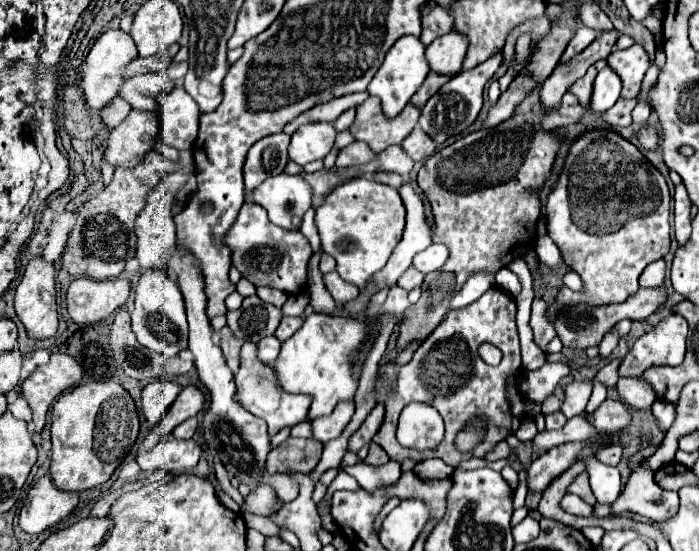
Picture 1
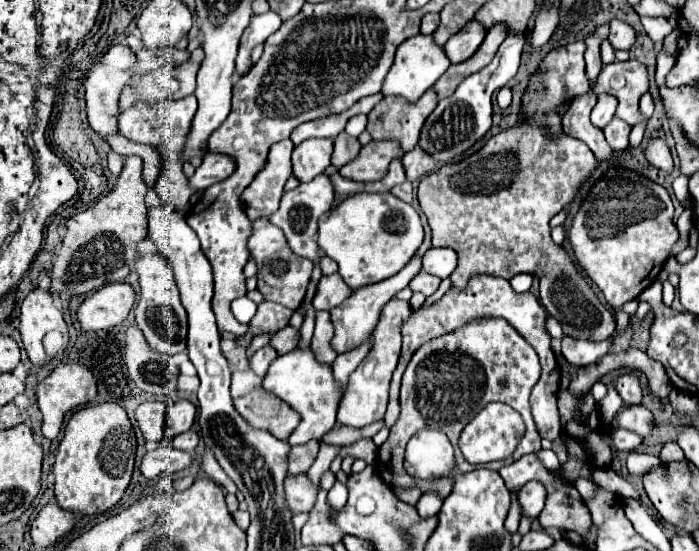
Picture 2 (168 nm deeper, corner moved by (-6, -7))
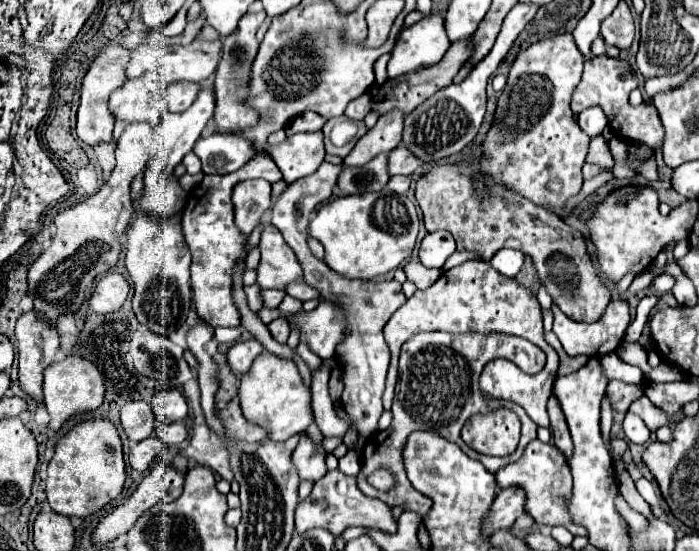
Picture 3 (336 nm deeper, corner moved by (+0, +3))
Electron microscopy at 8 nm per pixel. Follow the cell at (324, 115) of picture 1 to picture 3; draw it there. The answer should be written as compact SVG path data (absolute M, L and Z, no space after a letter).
M302 113L300 117L296 117L288 127L286 127L286 135L294 135L294 133L300 133L300 131L320 131L322 125L326 123L326 119L318 113Z

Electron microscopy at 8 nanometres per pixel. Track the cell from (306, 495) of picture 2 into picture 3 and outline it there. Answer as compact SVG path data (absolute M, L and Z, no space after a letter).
M304 435L294 451L294 465L300 473L300 481L318 481L320 477L324 477L326 469L326 449L318 443L314 443L308 435Z

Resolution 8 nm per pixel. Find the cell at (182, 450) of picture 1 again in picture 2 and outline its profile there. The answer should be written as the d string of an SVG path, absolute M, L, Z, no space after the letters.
M160 445L154 451L148 451L142 459L140 471L146 479L154 479L162 473L178 473L192 465L194 457L188 451L178 451L172 445Z

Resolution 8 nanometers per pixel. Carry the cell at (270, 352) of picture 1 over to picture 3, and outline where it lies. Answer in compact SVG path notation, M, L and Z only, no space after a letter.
M248 339L248 341L242 341L242 343L234 343L228 353L226 353L226 359L228 359L228 365L232 369L234 375L244 375L252 361L264 351L264 347L260 343L256 343L254 339Z

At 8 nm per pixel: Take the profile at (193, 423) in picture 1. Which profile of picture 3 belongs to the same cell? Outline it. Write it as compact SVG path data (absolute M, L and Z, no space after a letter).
M180 421L180 423L172 423L172 425L158 427L156 429L156 435L160 437L160 441L164 445L180 445L188 437L188 431L186 431L186 425Z

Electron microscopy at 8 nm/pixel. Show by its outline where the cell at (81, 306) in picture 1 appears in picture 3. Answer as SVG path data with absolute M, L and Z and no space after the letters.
M108 273L98 283L90 297L90 309L96 313L118 311L128 297L128 283L120 273Z

